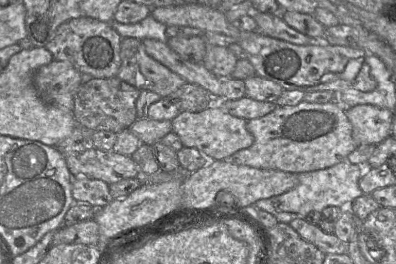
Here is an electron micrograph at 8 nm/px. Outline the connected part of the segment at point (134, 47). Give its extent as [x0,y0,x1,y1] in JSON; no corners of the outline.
[117,38,186,97]

